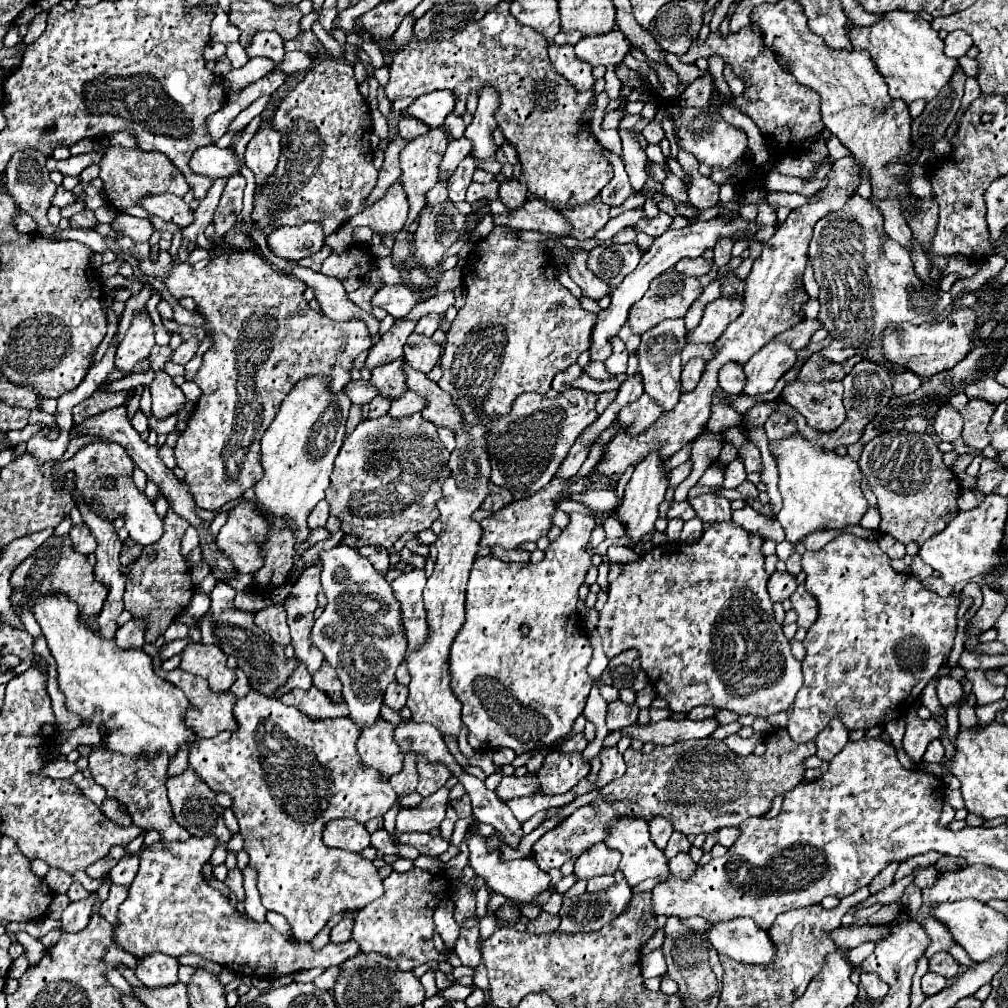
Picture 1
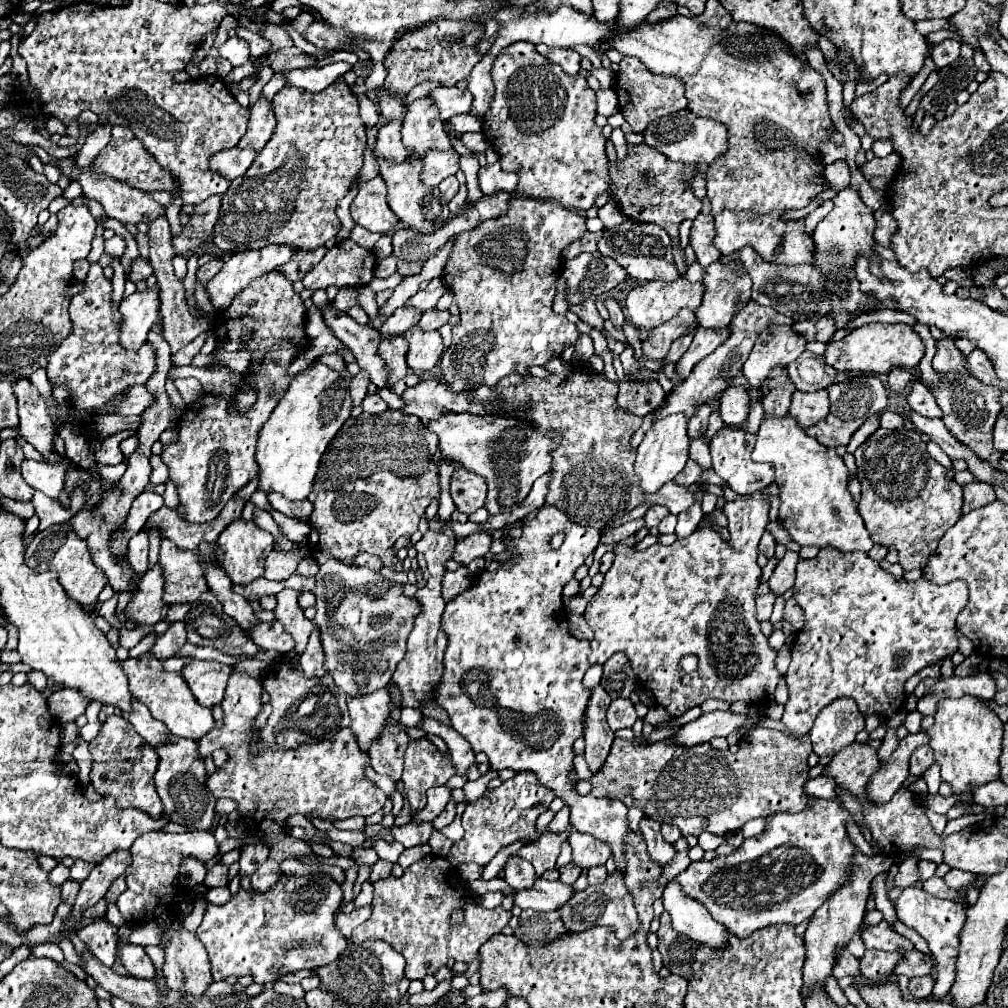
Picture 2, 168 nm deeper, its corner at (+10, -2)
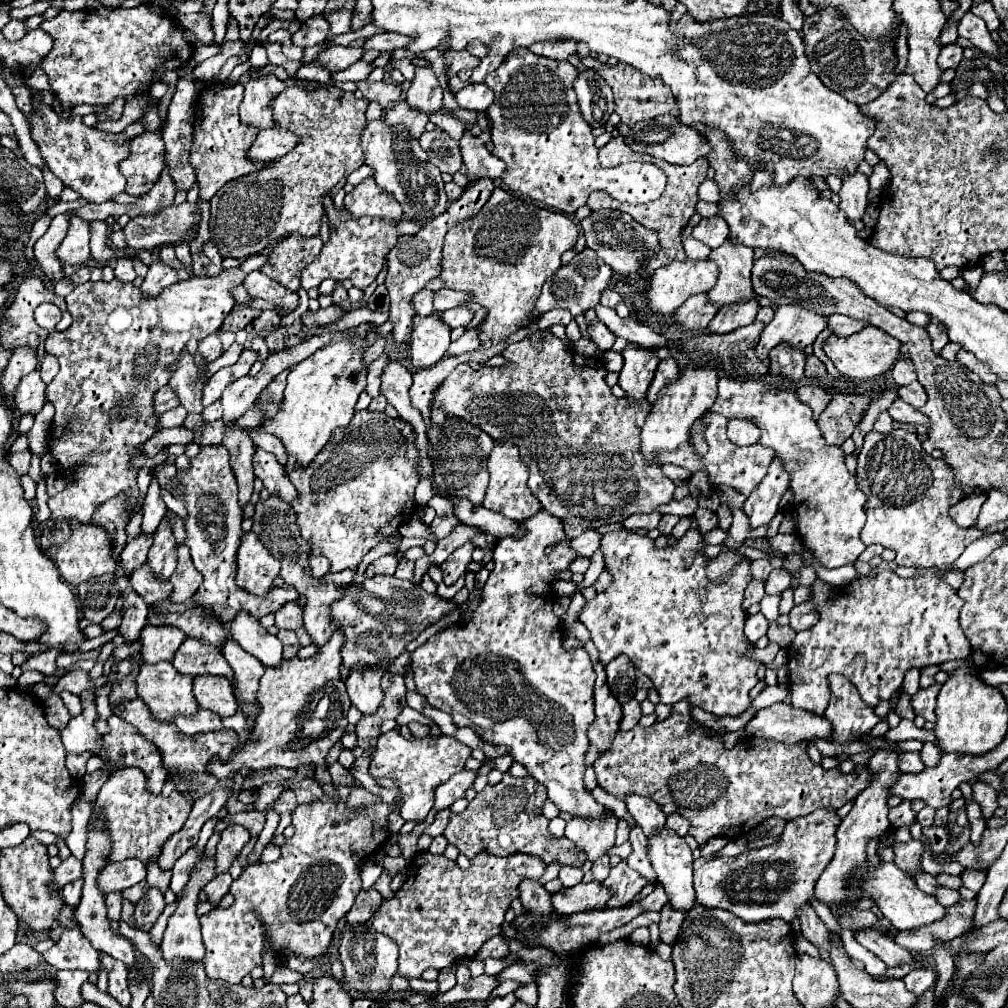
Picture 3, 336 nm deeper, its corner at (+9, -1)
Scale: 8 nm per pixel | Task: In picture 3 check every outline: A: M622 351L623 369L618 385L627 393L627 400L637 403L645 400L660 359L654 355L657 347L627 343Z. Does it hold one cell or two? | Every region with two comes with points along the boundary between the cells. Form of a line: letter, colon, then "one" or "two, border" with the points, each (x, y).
A: one

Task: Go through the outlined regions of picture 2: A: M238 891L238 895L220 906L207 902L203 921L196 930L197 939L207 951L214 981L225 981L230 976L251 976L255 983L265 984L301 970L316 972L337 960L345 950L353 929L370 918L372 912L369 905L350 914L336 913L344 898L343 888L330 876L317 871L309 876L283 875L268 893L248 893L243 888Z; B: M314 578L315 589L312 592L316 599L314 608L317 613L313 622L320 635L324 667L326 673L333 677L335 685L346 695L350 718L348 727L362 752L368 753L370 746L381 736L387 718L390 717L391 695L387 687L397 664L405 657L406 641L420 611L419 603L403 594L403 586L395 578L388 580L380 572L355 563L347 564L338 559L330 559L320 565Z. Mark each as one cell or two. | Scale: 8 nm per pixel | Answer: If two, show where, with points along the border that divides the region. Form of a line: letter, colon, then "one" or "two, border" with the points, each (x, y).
A: two, border (336, 913), (334, 927), (348, 939)
B: two, border (386, 688), (377, 689), (360, 696), (347, 697)

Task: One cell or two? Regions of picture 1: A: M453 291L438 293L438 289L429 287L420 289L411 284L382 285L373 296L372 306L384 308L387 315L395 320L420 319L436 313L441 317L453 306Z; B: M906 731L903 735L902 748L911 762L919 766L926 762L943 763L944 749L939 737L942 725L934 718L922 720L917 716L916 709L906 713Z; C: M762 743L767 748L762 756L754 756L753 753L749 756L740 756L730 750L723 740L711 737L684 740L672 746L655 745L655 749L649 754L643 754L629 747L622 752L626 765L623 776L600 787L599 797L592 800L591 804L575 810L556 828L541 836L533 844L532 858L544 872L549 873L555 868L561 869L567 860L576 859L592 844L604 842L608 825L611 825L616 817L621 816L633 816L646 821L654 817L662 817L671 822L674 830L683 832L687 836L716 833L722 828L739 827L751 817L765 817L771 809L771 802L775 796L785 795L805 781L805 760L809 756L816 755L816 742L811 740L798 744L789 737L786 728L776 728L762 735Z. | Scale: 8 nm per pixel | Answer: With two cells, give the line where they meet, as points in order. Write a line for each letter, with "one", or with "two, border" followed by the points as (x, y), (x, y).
A: two, border (438, 294), (417, 303), (401, 319)
B: two, border (938, 739), (933, 739), (926, 746), (921, 757), (922, 762)
C: one

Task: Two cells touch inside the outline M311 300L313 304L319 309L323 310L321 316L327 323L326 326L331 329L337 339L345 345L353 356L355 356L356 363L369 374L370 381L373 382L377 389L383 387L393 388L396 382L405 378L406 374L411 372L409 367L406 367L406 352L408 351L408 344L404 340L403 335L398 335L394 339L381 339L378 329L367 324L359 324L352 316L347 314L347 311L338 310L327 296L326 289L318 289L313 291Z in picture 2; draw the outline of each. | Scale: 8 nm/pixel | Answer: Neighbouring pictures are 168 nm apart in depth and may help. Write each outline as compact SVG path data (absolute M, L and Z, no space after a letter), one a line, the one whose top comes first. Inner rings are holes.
M326 289L315 290L312 295L310 299L319 310L323 310L321 316L323 316L323 320L327 323L326 326L331 329L332 334L342 342L342 345L351 350L351 353L355 356L355 360L357 360L356 363L361 367L361 370L369 374L370 381L373 382L377 389L386 387L388 370L386 370L383 359L378 353L379 343L381 343L378 329L373 328L369 323L359 324L352 316L347 314L347 311L338 310L335 304L329 300Z
M398 335L398 338L394 339L381 339L378 353L383 359L386 370L388 370L387 388L393 388L396 382L399 382L399 380L405 378L407 373L411 372L410 368L406 367L407 351L408 344L403 335Z

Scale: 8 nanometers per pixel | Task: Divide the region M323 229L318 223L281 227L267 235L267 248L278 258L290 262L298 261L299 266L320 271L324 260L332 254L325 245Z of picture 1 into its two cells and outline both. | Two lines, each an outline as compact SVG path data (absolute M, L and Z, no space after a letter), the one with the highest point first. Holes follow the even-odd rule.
M318 223L281 227L267 235L267 248L278 258L290 262L302 260L325 245L323 229Z
M324 245L319 249L319 252L315 252L315 254L311 254L311 256L302 258L302 260L298 260L299 266L310 268L310 270L320 271L324 260L332 254L331 250L332 249L329 246Z

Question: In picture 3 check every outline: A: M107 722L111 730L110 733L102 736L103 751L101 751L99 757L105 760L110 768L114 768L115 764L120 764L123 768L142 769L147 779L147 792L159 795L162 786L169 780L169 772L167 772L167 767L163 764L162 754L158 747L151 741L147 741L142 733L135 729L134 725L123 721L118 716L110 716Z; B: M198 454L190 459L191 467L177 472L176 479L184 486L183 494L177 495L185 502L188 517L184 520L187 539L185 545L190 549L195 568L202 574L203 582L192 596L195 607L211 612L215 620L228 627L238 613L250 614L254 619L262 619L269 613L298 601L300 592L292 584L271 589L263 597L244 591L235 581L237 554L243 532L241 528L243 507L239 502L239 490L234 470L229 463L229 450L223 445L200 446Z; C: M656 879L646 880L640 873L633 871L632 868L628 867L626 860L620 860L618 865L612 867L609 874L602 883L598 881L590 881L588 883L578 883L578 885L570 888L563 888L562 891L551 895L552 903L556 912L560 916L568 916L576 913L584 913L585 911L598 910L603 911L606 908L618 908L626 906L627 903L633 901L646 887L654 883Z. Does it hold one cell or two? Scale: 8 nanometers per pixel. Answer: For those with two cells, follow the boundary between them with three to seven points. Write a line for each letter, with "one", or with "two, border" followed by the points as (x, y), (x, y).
A: one
B: one
C: two, border (601, 884), (610, 892), (607, 900), (609, 907)

